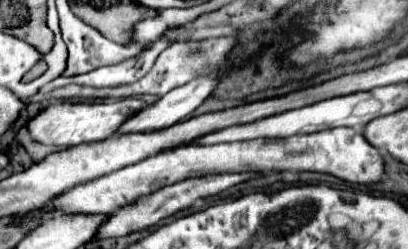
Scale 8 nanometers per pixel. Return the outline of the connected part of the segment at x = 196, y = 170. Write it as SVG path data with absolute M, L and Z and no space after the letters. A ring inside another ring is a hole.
M329 129L321 133L309 133L309 135L293 135L287 139L253 139L253 141L237 141L237 143L219 143L219 145L183 145L171 151L161 151L159 155L147 157L141 163L123 167L119 171L113 171L109 175L103 175L99 179L81 183L79 187L73 187L67 191L67 195L59 195L59 199L53 199L53 203L45 209L33 211L29 215L23 215L19 219L19 227L25 231L37 229L39 225L47 223L55 215L75 215L75 213L111 213L123 205L129 205L137 201L141 195L153 193L165 185L189 179L189 177L201 177L209 173L243 173L243 171L319 171L329 173L337 179L349 181L349 183L379 183L385 175L385 161L377 147L367 143L367 139L357 133L355 129Z

